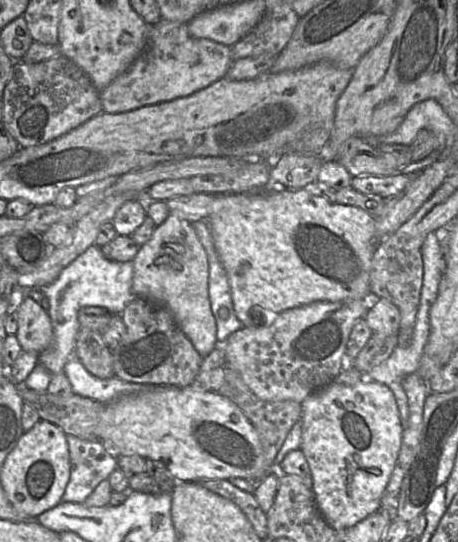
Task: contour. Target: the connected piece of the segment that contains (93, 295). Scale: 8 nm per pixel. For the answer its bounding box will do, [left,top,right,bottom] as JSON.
[34,244,134,375]

